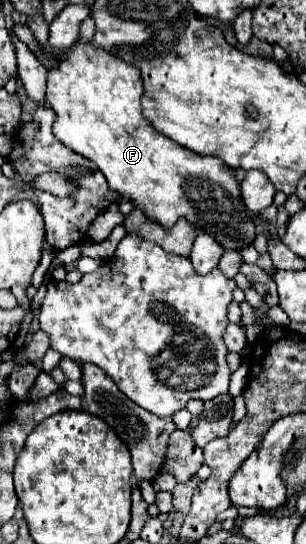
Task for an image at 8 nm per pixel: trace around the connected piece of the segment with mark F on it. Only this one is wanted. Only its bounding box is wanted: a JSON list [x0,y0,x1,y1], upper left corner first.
[45,40,255,250]

